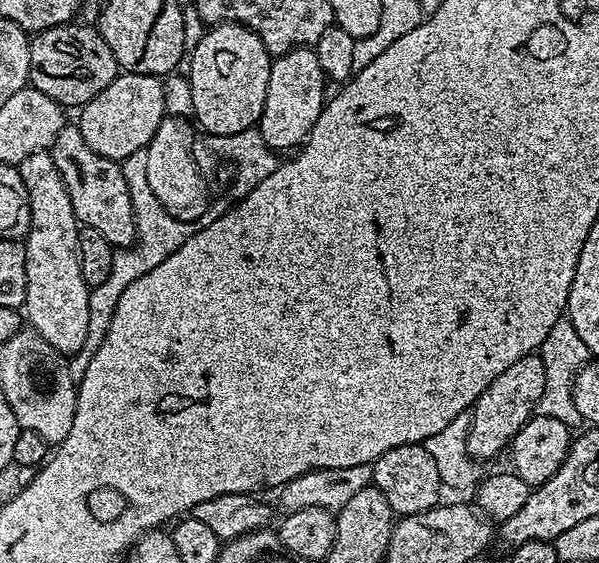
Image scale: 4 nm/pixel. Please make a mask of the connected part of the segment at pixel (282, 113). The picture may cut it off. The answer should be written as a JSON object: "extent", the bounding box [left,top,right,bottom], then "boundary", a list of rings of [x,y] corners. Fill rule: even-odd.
{"extent":[256,48,328,151],"boundary":[[[313,48],[293,49],[271,60],[268,95],[264,99],[262,118],[256,126],[270,149],[294,151],[305,145],[312,127],[316,127],[316,119],[320,119],[322,106],[328,100],[327,84],[328,78],[324,75],[320,59]]]}

